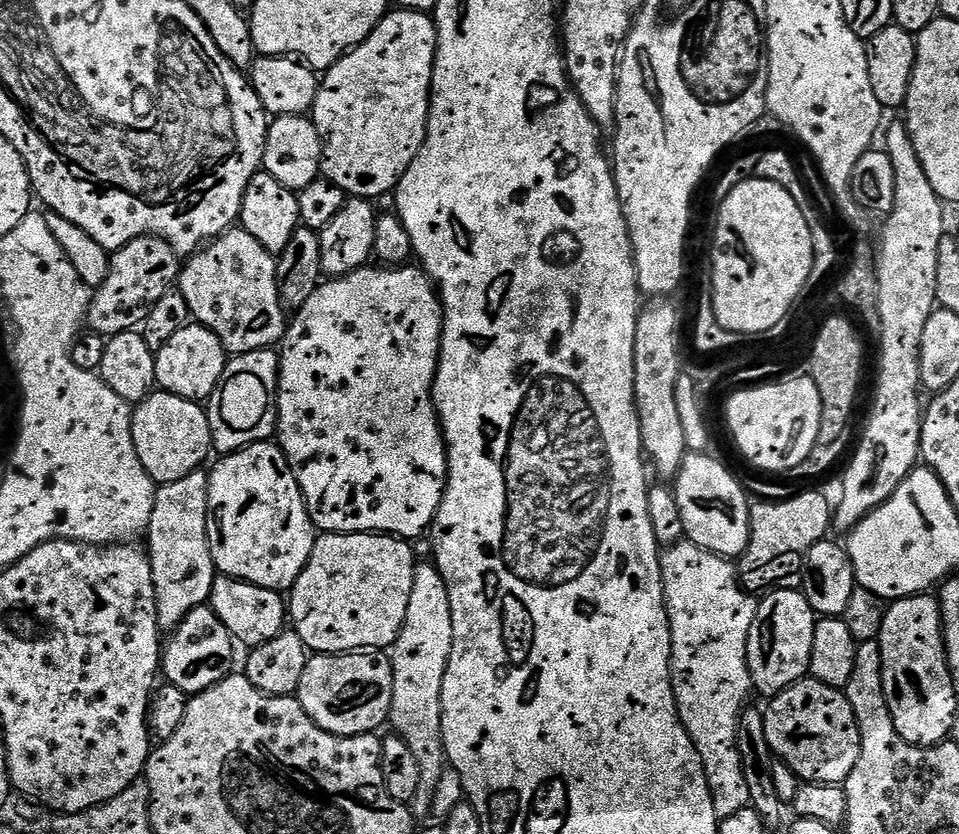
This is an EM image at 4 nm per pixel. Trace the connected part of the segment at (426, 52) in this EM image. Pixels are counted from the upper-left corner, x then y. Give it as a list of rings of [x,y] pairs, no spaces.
[[[394,12],[385,15],[359,46],[323,73],[310,109],[310,119],[316,125],[322,145],[323,175],[352,198],[375,201],[376,196],[392,192],[410,162],[414,162],[428,129],[428,101],[432,90],[432,67],[436,61],[436,26],[429,13]]]

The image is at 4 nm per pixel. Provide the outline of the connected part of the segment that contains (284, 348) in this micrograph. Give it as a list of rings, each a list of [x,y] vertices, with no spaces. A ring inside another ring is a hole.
[[[365,266],[359,268],[356,272],[352,272],[349,276],[329,279],[327,282],[321,283],[315,290],[314,294],[310,294],[310,298],[306,298],[306,302],[295,313],[296,321],[287,325],[284,338],[278,348],[280,357],[280,383],[276,389],[276,432],[278,433],[278,446],[284,452],[284,457],[288,460],[288,465],[292,467],[292,472],[296,476],[296,481],[300,487],[301,494],[304,495],[304,503],[308,506],[308,513],[312,519],[312,523],[316,525],[321,533],[331,535],[352,535],[358,532],[366,532],[369,534],[385,534],[395,535],[404,540],[415,540],[424,530],[424,528],[433,520],[436,510],[440,504],[440,496],[442,490],[440,488],[440,456],[432,450],[432,439],[438,436],[436,427],[436,411],[434,403],[434,387],[436,380],[436,372],[439,368],[440,349],[443,345],[443,325],[444,325],[444,304],[440,298],[432,278],[428,276],[421,267],[408,268],[402,266],[393,270],[385,270],[383,267],[372,268],[373,266]],[[372,288],[377,288],[376,296],[380,300],[372,300]]]

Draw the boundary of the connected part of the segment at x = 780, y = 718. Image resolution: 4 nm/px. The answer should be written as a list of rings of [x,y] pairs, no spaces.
[[[805,678],[790,685],[785,692],[771,697],[763,709],[766,742],[773,757],[779,758],[809,784],[843,785],[860,757],[860,727],[847,695],[841,689],[826,686],[821,680]]]

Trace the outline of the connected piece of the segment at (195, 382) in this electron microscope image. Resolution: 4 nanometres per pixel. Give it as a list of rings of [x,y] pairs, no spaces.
[[[195,322],[189,323],[187,328],[178,330],[170,342],[166,342],[155,353],[156,358],[156,384],[163,391],[173,392],[187,400],[197,402],[207,401],[212,391],[224,373],[226,353],[220,339]]]

